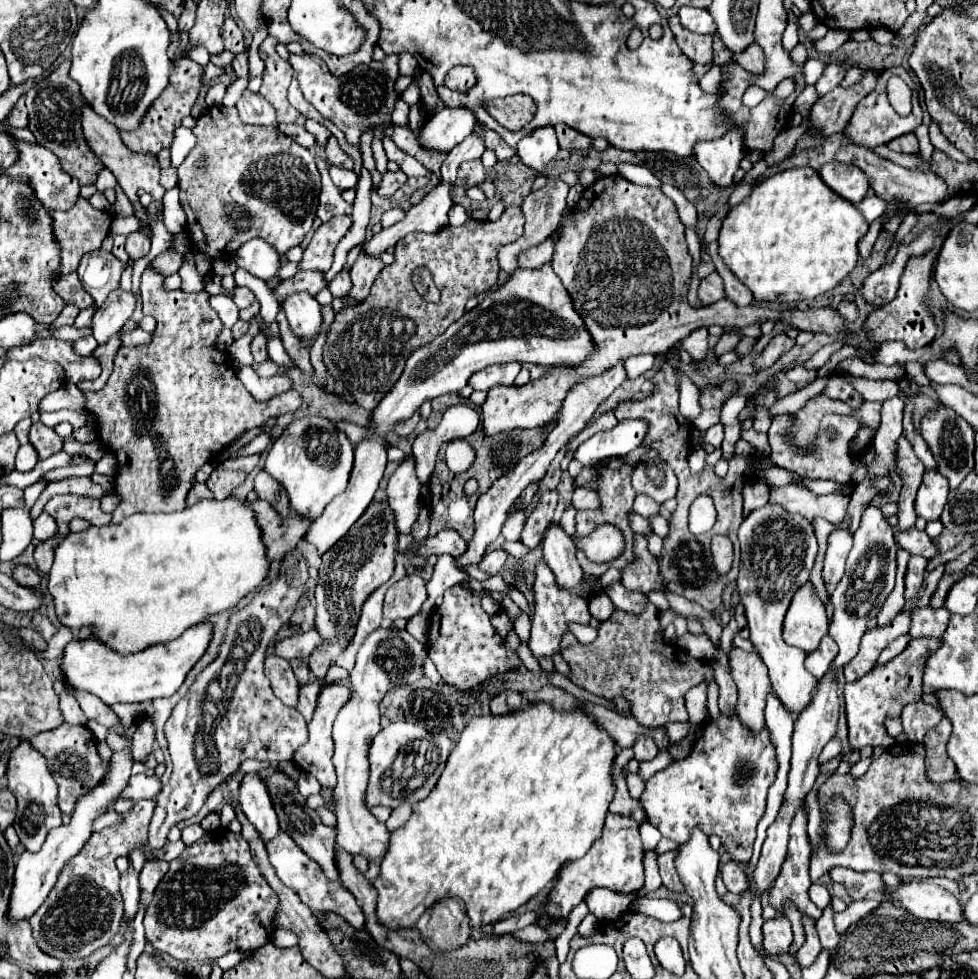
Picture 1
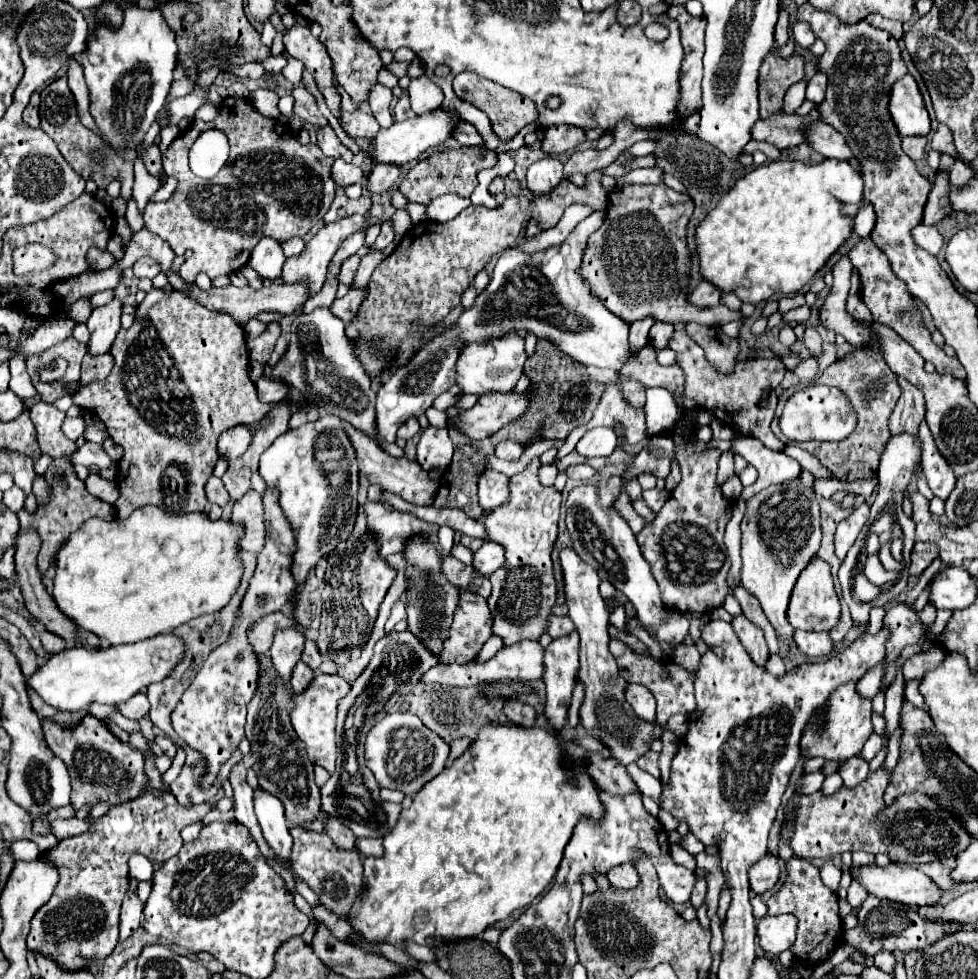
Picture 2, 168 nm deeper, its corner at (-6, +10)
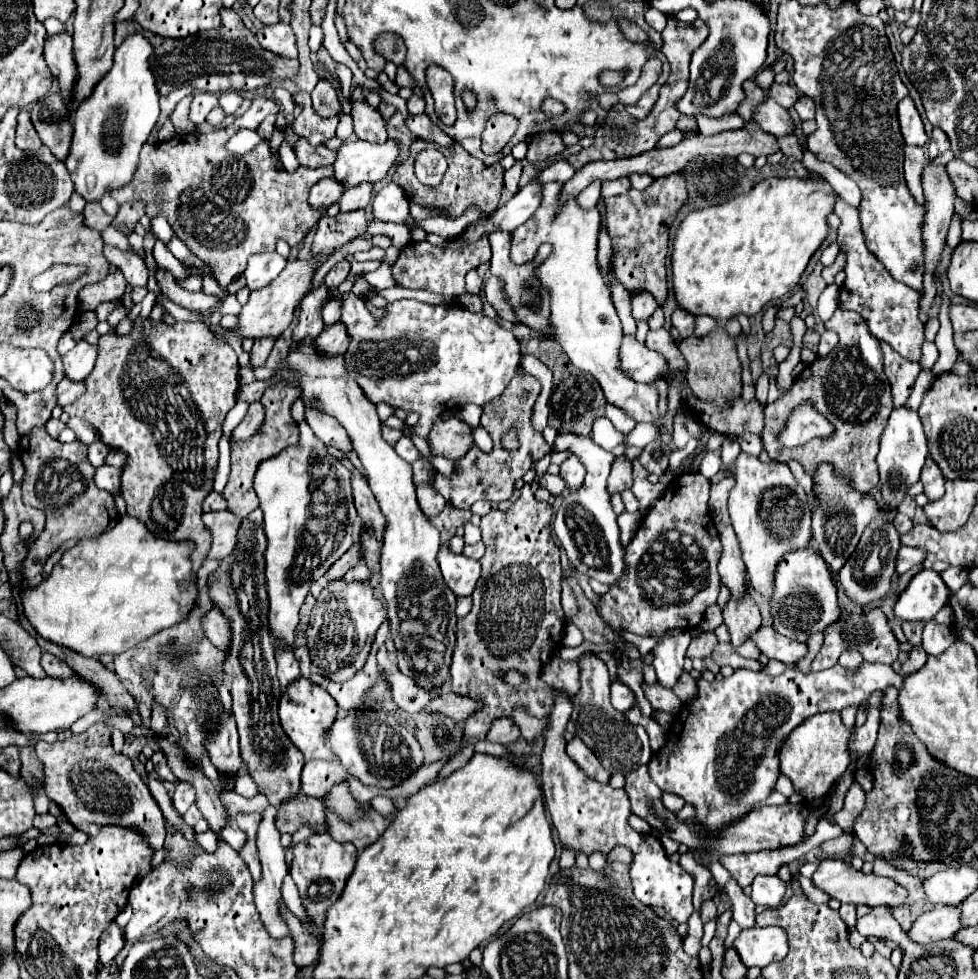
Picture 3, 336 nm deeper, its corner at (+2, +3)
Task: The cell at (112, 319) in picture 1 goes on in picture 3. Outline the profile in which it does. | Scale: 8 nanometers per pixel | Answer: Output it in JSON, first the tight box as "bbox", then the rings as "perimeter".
{"bbox":[64,341,98,379],"perimeter":[[[78,341],[78,345],[64,355],[66,377],[70,379],[86,379],[92,373],[92,367],[98,359],[98,345],[90,345],[88,341]]]}

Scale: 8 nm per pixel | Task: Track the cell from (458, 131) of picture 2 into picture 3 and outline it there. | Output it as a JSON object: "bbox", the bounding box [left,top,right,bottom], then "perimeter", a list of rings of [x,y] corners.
{"bbox":[406,115,454,147],"perimeter":[[[416,115],[416,117],[408,117],[408,121],[406,121],[406,125],[408,125],[408,129],[412,131],[412,133],[416,133],[420,139],[424,139],[424,141],[432,141],[432,143],[436,143],[436,145],[440,145],[440,147],[452,147],[454,145],[454,139],[452,137],[448,137],[438,125],[434,125],[432,121],[430,121],[430,117],[428,115]]]}

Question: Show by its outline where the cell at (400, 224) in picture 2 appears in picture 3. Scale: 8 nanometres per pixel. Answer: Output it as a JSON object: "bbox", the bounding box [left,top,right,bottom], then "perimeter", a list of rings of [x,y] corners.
{"bbox":[236,257,318,339],"perimeter":[[[314,257],[310,259],[298,259],[298,261],[288,261],[284,271],[264,289],[256,289],[250,293],[248,303],[242,307],[238,319],[240,319],[240,327],[236,329],[236,333],[244,339],[260,339],[260,337],[278,337],[284,333],[284,329],[292,323],[294,319],[294,311],[300,305],[300,301],[304,299],[304,295],[312,289],[312,279],[314,273],[318,269],[318,261]]]}

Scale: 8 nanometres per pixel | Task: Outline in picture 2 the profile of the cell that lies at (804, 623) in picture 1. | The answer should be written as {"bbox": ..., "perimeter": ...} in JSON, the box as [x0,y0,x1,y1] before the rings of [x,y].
{"bbox":[788,556,840,632],"perimeter":[[[814,556],[808,566],[800,572],[792,596],[790,596],[790,606],[788,606],[788,622],[794,628],[800,630],[812,630],[812,632],[830,632],[840,620],[840,602],[834,590],[832,574],[830,574],[830,564],[824,562],[822,558]]]}

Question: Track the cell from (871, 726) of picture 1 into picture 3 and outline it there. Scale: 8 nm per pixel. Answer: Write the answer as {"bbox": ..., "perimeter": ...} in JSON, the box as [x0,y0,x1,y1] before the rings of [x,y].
{"bbox":[780,711,852,801],"perimeter":[[[838,711],[820,713],[806,719],[800,727],[796,727],[796,731],[792,731],[792,735],[788,735],[784,747],[780,749],[780,773],[792,779],[796,791],[806,791],[806,801],[826,795],[850,763],[850,737],[852,731],[844,727]]]}

